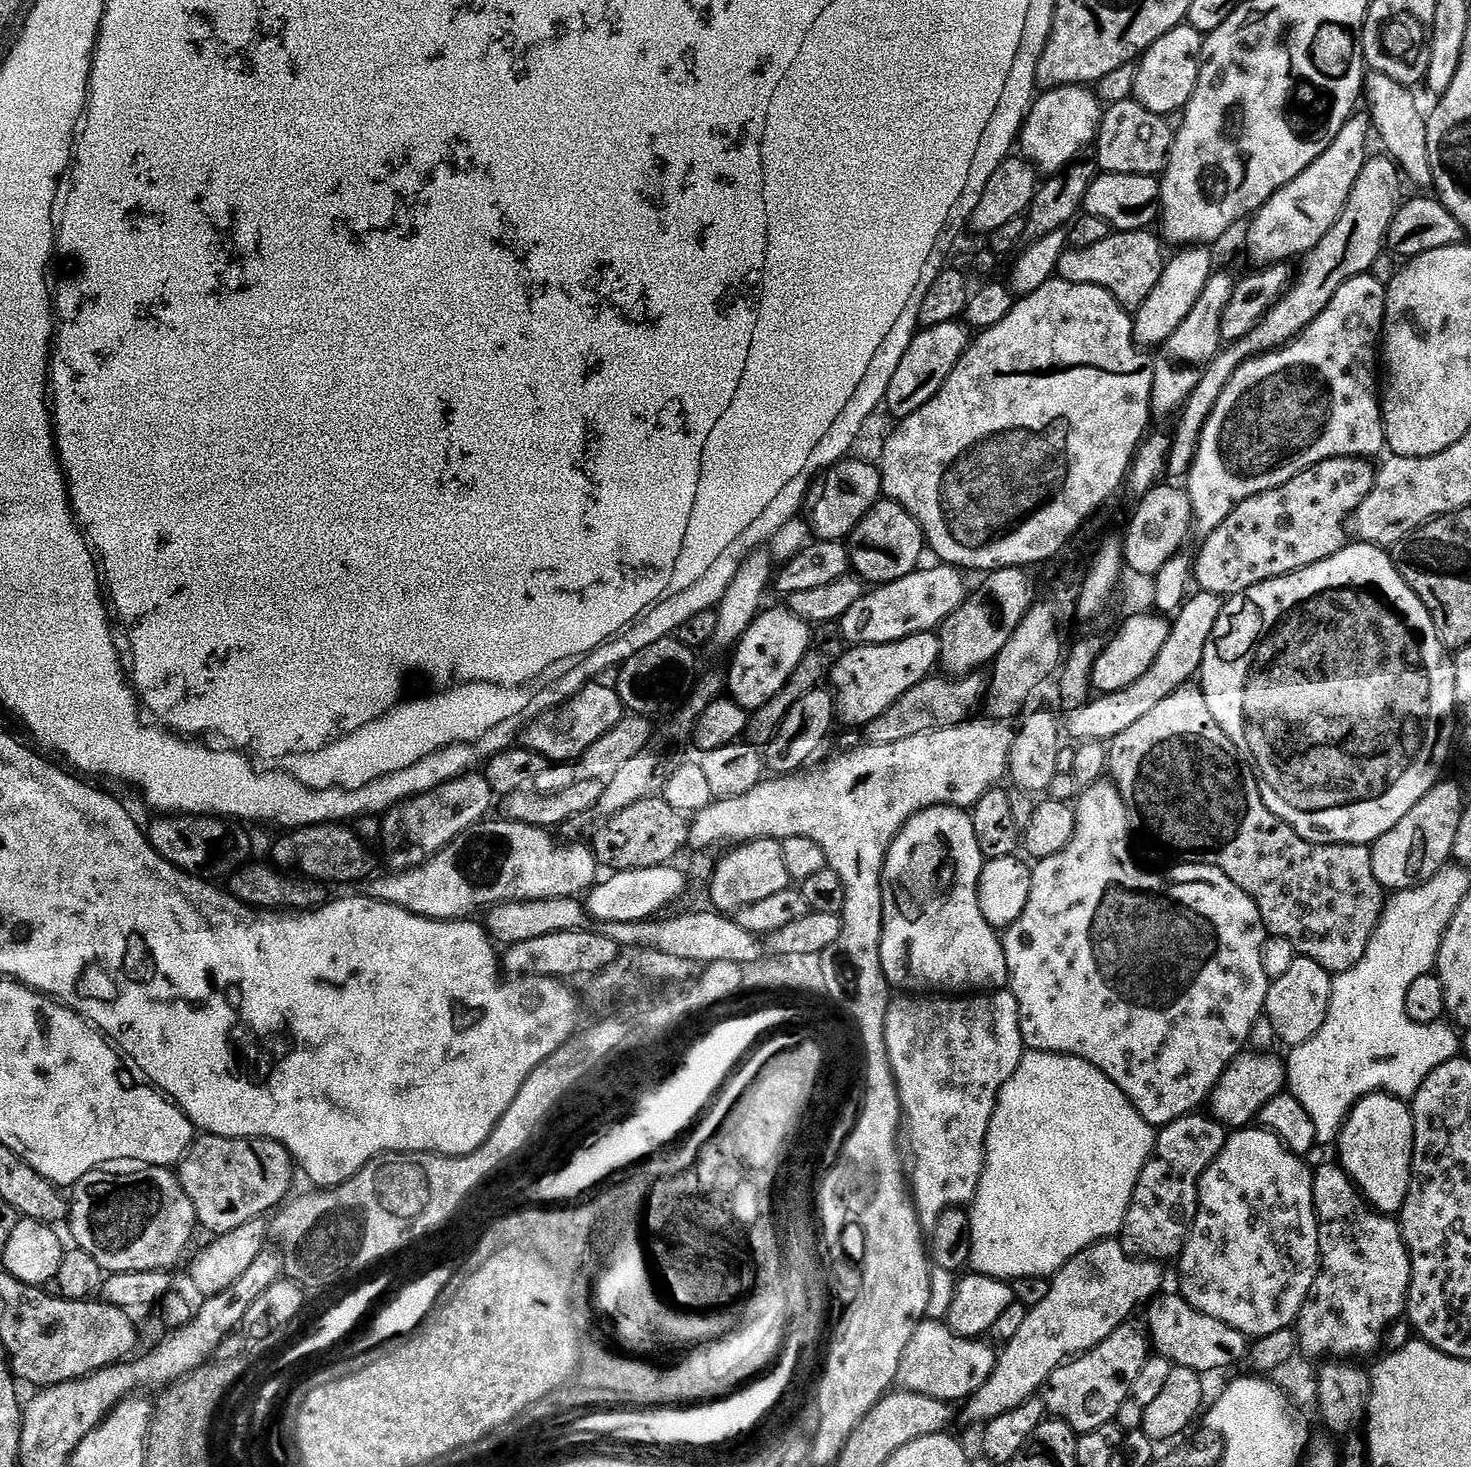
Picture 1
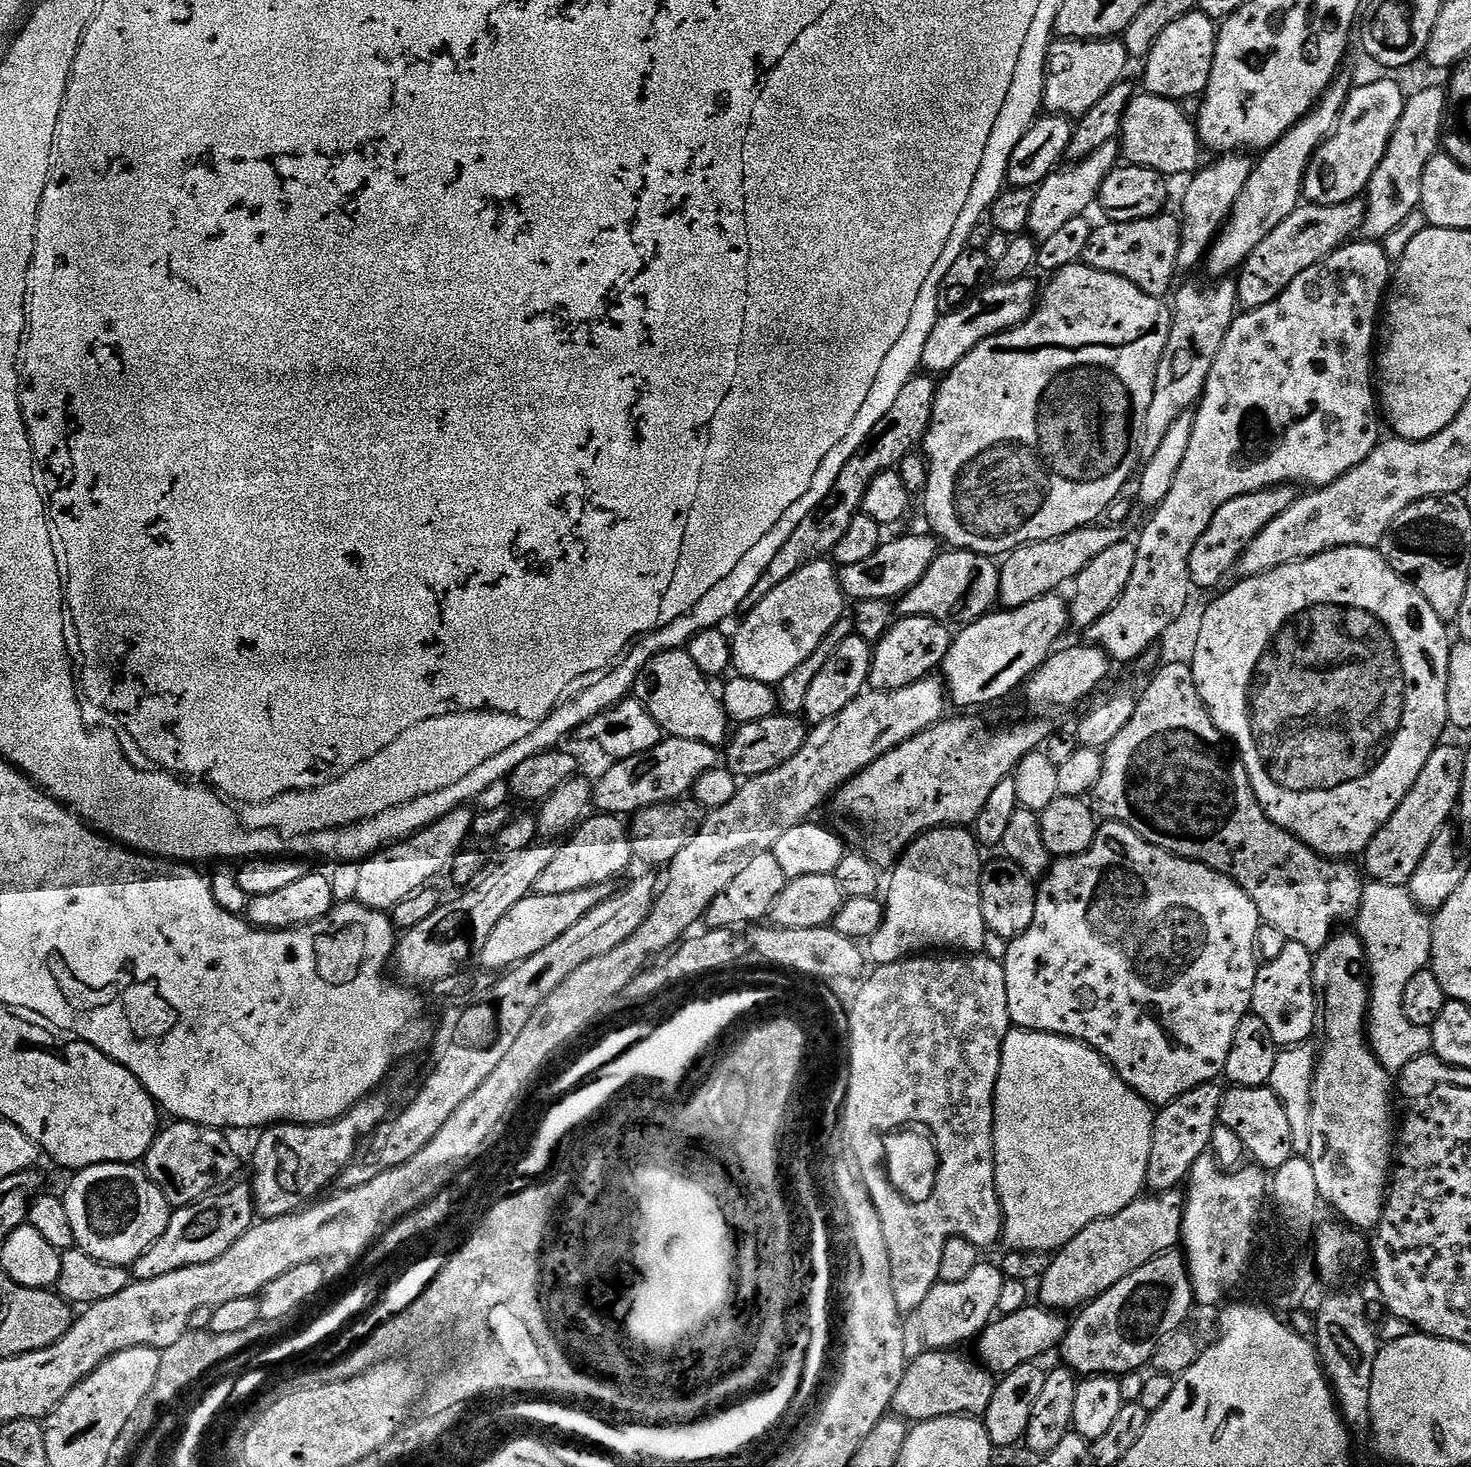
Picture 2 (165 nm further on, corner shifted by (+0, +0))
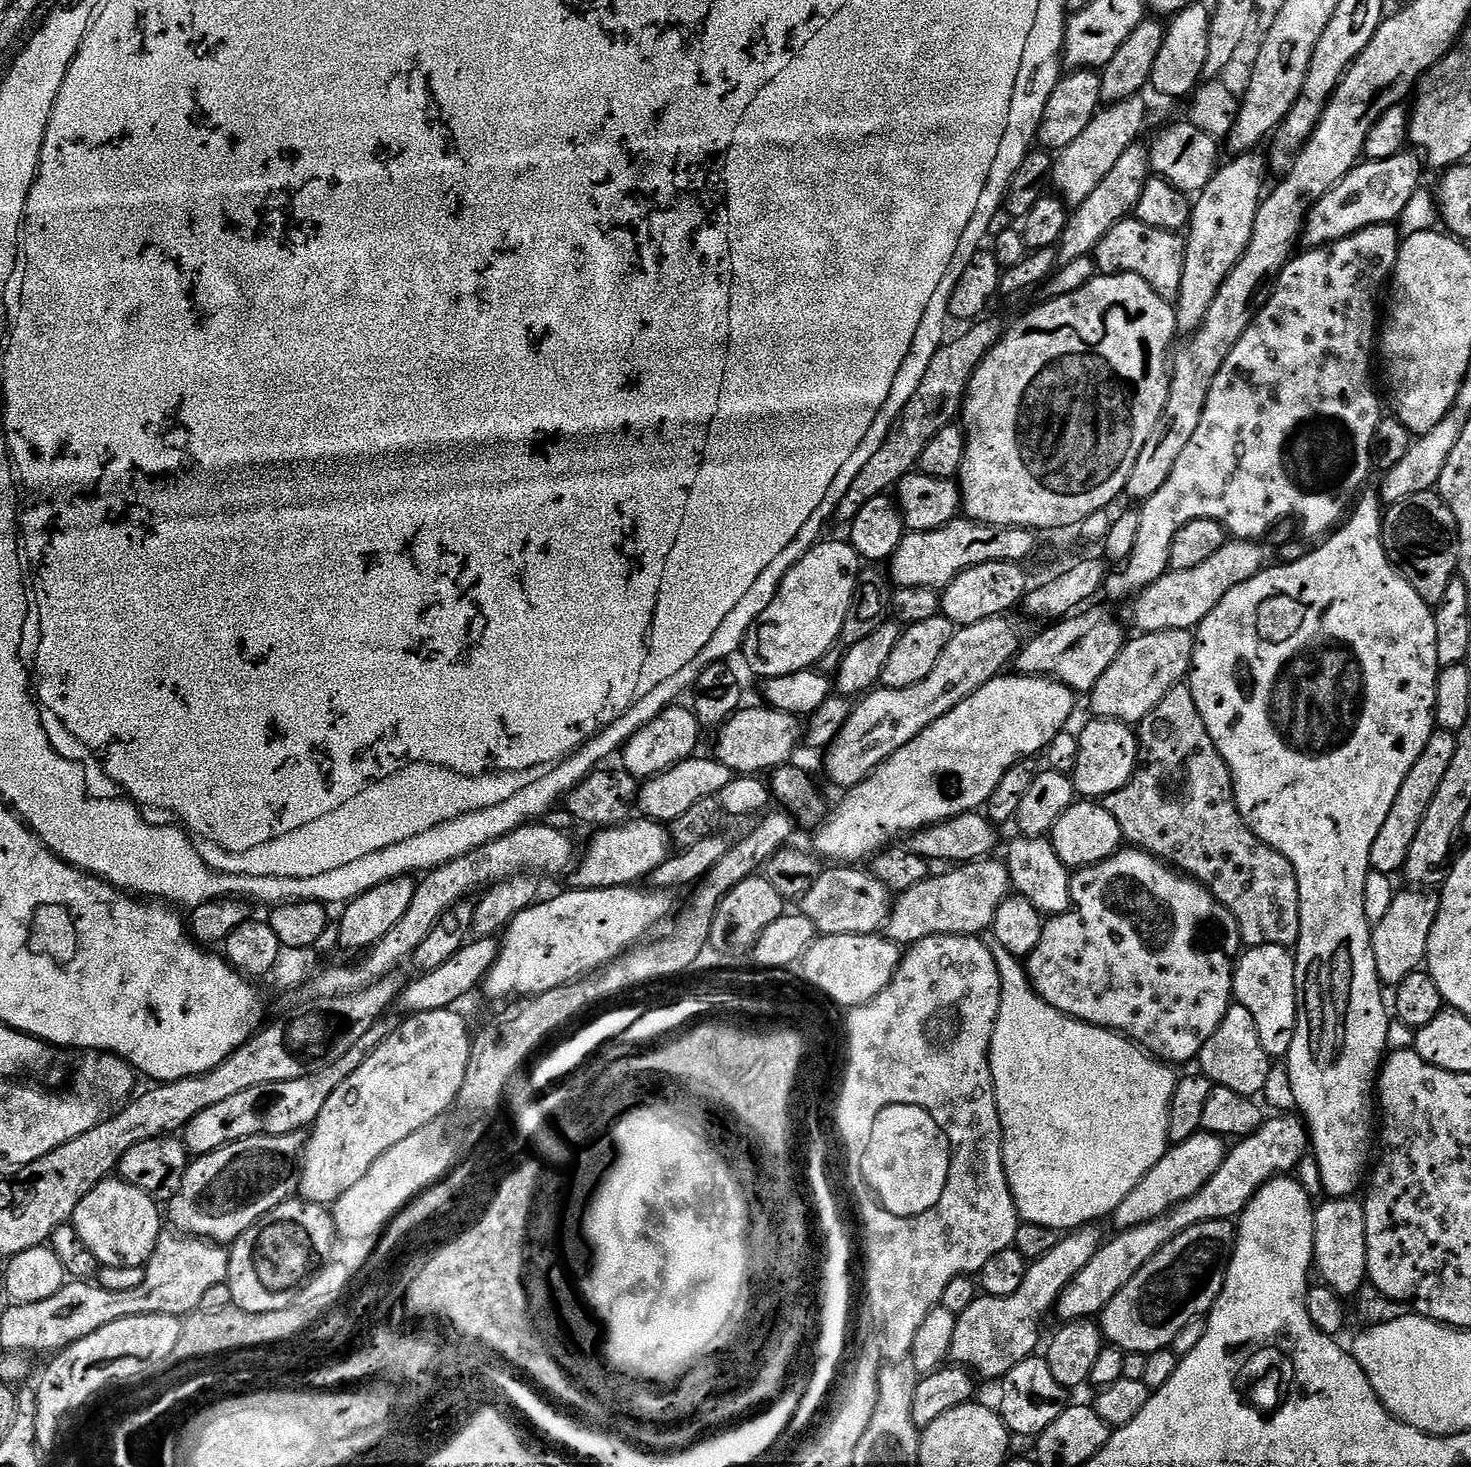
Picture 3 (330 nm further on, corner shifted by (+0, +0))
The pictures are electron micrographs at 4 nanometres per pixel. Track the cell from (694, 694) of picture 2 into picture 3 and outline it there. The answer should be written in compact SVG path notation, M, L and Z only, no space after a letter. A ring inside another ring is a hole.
M759 706L760 708L741 707L740 711L719 729L716 740L715 759L726 765L740 776L756 776L771 773L777 768L787 765L796 747L802 744L801 717L779 712L776 708Z

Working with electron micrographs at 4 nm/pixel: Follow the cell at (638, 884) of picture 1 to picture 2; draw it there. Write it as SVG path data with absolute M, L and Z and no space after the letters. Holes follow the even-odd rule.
M585 891L561 892L562 894L533 894L526 899L520 899L509 910L498 926L491 931L486 946L478 957L485 971L508 970L520 964L528 957L532 957L539 950L545 949L550 942L554 942L562 934L579 923L582 913L587 909Z

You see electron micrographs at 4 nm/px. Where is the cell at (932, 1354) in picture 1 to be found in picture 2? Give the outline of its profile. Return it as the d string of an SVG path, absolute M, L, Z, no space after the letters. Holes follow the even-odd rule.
M1043 1306L1022 1308L1009 1316L1001 1315L993 1319L978 1336L980 1342L979 1363L993 1374L1007 1374L1024 1364L1032 1364L1039 1356L1047 1354L1051 1348L1059 1349L1063 1345L1070 1324L1063 1320L1061 1313Z

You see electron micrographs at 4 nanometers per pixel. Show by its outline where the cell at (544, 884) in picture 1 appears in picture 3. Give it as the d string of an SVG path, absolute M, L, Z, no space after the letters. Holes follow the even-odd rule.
M640 818L640 821L632 820L626 825L610 828L596 834L592 845L588 848L588 857L575 869L577 889L582 888L617 888L627 887L639 883L640 879L651 877L652 872L661 867L670 856L671 839L669 831L661 824L647 818Z

